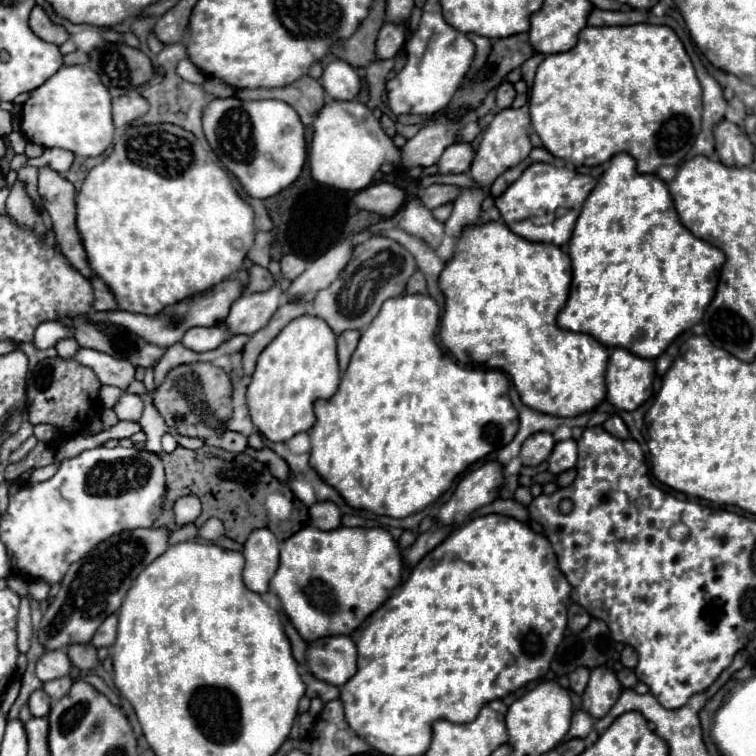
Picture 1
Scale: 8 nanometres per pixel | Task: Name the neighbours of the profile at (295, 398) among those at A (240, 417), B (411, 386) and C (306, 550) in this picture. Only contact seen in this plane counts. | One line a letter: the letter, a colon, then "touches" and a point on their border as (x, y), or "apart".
A: touches (248, 408)
B: touches (324, 399)
C: apart

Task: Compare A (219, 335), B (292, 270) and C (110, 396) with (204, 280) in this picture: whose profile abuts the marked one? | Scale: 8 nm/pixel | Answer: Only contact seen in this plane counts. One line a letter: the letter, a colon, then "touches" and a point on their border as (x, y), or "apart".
A: apart
B: apart
C: apart

